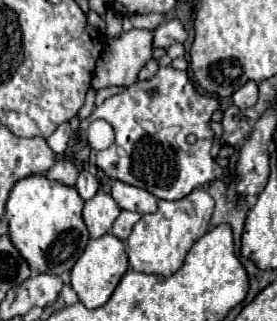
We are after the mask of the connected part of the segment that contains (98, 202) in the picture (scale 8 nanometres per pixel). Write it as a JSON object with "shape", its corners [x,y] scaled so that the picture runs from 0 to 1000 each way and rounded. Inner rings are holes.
{"shape":[[[347,601],[325,626],[310,626],[296,670],[303,670],[303,695],[325,720],[325,732],[339,745],[354,745],[404,713],[412,688],[433,670],[433,645],[419,639],[419,626],[397,607]]]}

